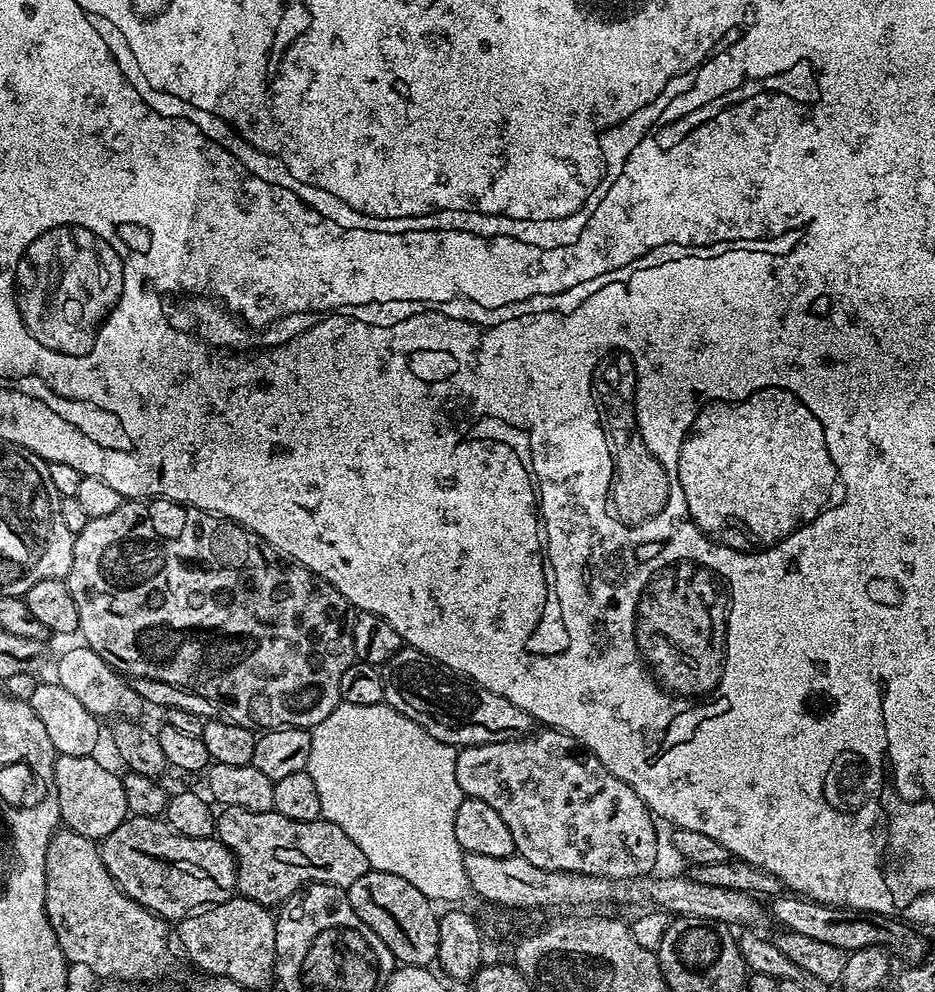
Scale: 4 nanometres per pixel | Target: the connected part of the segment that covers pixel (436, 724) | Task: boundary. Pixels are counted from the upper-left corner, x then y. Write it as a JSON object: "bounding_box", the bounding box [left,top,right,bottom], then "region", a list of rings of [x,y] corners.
{"bounding_box":[382,646,534,750],"region":[[[402,646],[382,666],[384,674],[384,703],[398,714],[418,722],[438,742],[451,744],[459,750],[494,742],[521,740],[533,731],[534,721],[526,710],[518,710],[514,702],[506,702],[502,694],[478,686],[466,676],[442,666],[422,650]]]}

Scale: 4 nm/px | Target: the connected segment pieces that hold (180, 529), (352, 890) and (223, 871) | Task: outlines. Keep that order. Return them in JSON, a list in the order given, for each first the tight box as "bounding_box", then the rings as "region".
[{"bounding_box":[66,500,356,730],"region":[[[128,500],[118,506],[118,510],[113,510],[103,518],[88,519],[86,526],[82,526],[82,530],[75,533],[72,541],[72,561],[66,579],[70,594],[74,598],[74,606],[78,606],[79,635],[84,636],[83,643],[125,678],[161,680],[190,690],[194,694],[202,694],[202,698],[210,698],[210,702],[218,705],[223,715],[232,723],[253,730],[311,730],[342,703],[338,686],[342,683],[346,666],[356,660],[352,637],[352,605],[341,592],[330,586],[330,582],[315,576],[309,568],[282,558],[261,536],[249,532],[233,520],[225,520],[222,516],[203,512],[200,508],[190,508],[186,504],[176,504],[173,500]]]},{"bounding_box":[346,869,439,967],"region":[[[369,869],[351,884],[346,895],[354,912],[385,942],[397,963],[405,967],[429,967],[437,961],[439,915],[434,912],[433,901],[406,878]]]},{"bounding_box":[99,815,238,922],"region":[[[129,815],[112,836],[104,837],[99,849],[106,870],[119,888],[169,922],[179,922],[197,910],[226,902],[238,892],[236,860],[222,841],[186,838],[155,816]]]}]

